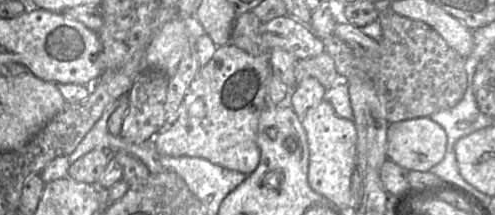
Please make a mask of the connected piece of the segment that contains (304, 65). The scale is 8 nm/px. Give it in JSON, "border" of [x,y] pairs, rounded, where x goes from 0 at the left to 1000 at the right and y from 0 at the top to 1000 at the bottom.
{"border":[[[659,237],[638,265],[600,279],[594,344],[600,386],[620,358],[632,358],[657,419],[671,409],[687,363],[677,321],[675,279]]]}

